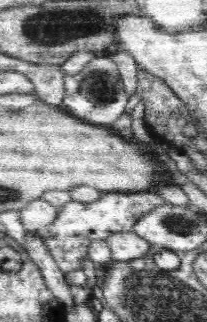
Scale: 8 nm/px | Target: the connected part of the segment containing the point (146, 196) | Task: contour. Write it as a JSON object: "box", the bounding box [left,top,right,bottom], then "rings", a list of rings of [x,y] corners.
{"box":[37,191,164,273],"rings":[[[150,191],[142,194],[108,192],[102,194],[100,200],[88,204],[72,200],[59,209],[58,217],[52,224],[37,231],[38,237],[63,273],[82,270],[82,260],[89,256],[88,248],[94,240],[107,240],[114,234],[133,231],[142,216],[164,203],[164,198]]]}

